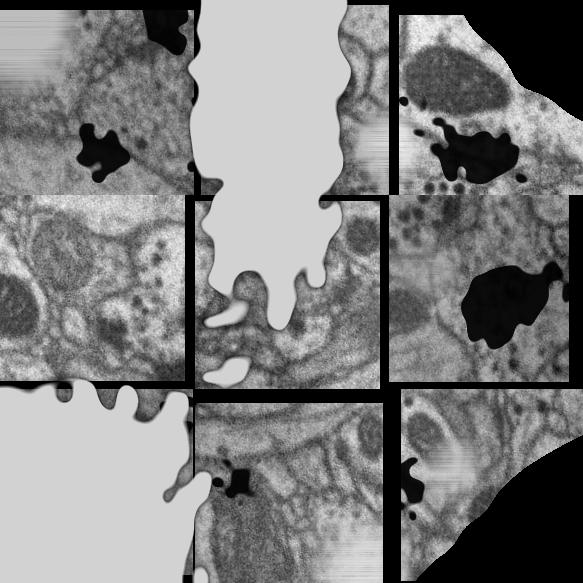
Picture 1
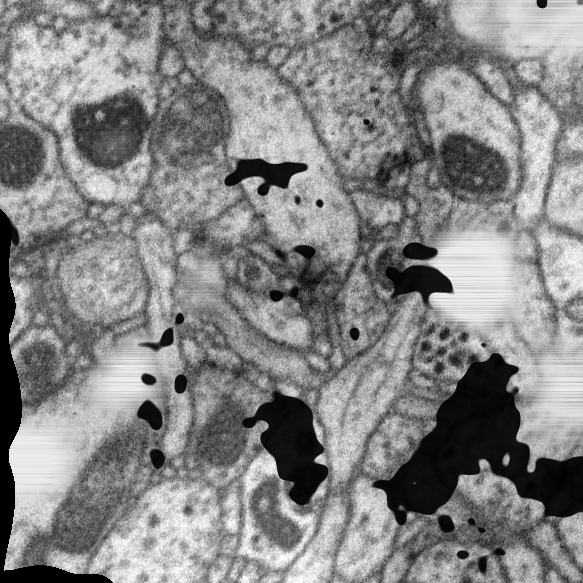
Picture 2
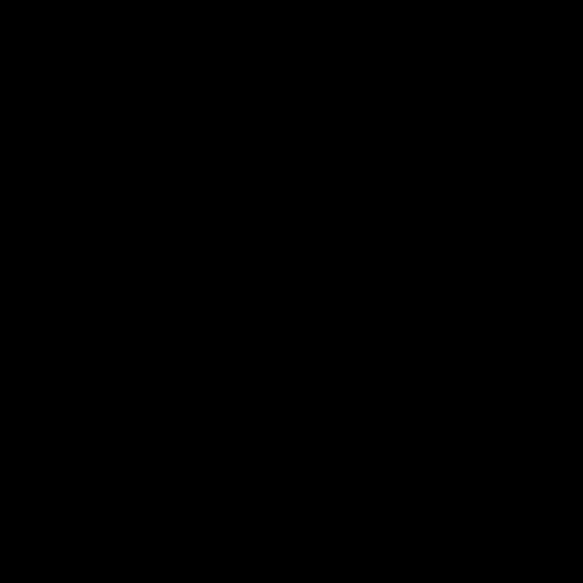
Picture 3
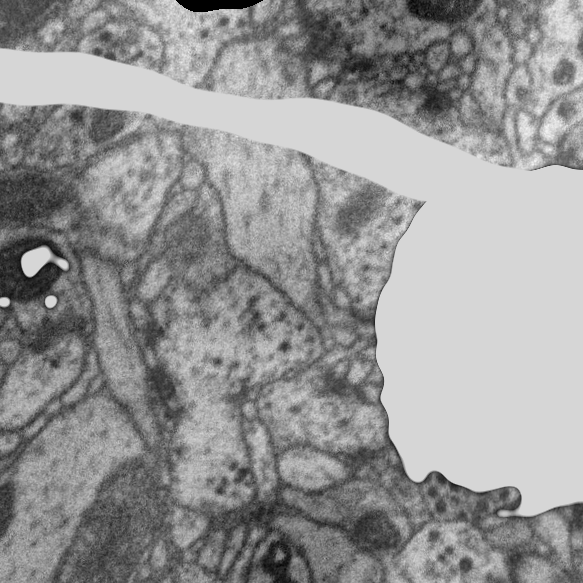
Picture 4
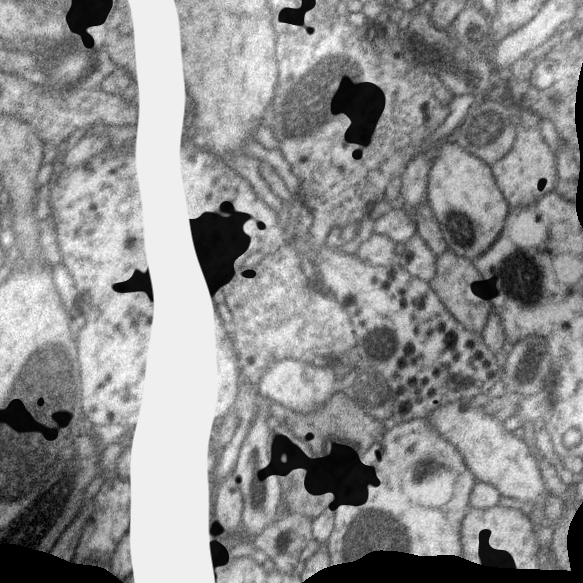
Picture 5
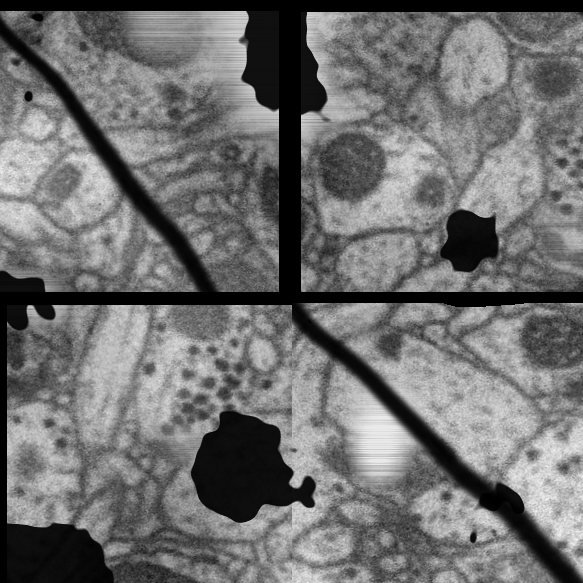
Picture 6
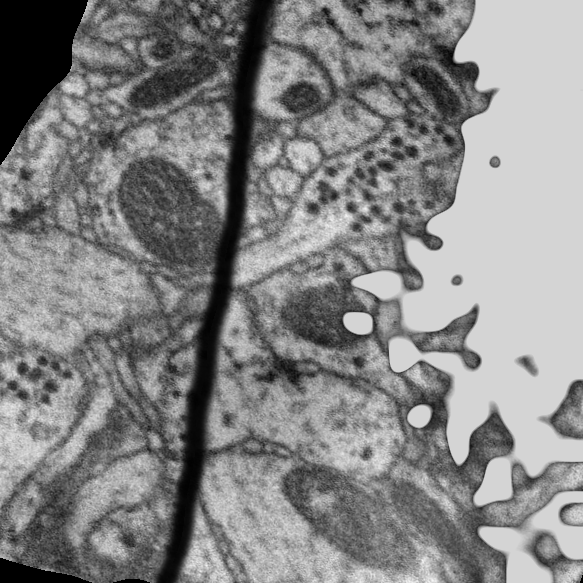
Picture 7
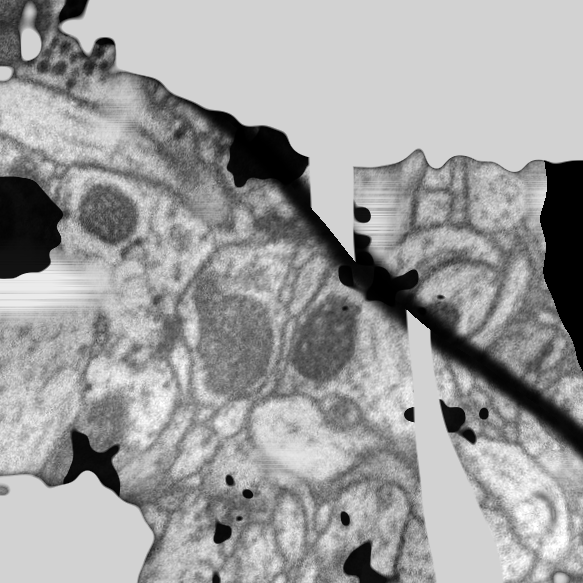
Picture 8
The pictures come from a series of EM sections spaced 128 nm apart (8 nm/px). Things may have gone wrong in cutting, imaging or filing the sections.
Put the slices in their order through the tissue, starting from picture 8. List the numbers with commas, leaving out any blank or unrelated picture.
8, 6, 7, 5, 4, 1, 2

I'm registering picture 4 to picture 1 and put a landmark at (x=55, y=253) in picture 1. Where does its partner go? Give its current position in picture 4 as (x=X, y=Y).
(x=189, y=234)

